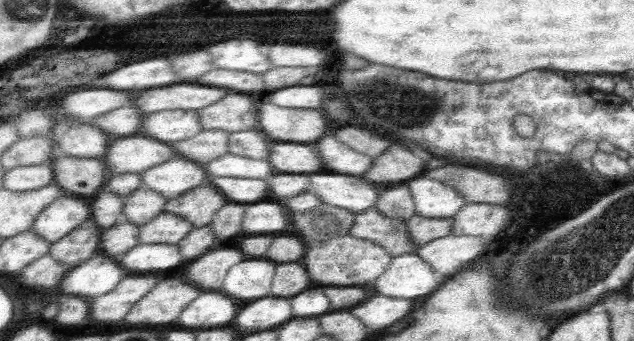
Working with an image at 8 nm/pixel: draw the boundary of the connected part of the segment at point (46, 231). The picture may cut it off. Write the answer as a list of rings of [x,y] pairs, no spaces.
[[[63,195],[51,201],[32,221],[30,231],[49,244],[71,233],[89,219],[90,209],[82,199]]]

